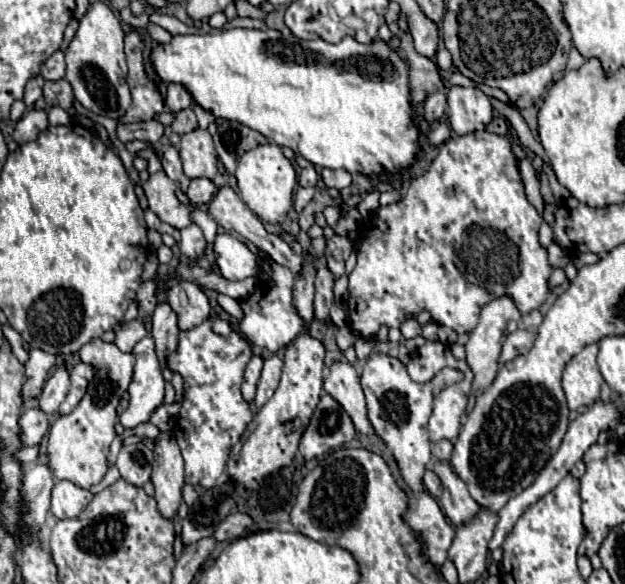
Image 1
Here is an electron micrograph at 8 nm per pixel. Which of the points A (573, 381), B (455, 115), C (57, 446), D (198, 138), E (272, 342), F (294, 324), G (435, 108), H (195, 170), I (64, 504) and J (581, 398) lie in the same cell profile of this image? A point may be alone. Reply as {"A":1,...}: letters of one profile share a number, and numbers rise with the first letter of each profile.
{"A":1,"B":2,"C":3,"D":4,"E":5,"F":5,"G":6,"H":4,"I":7,"J":1}

